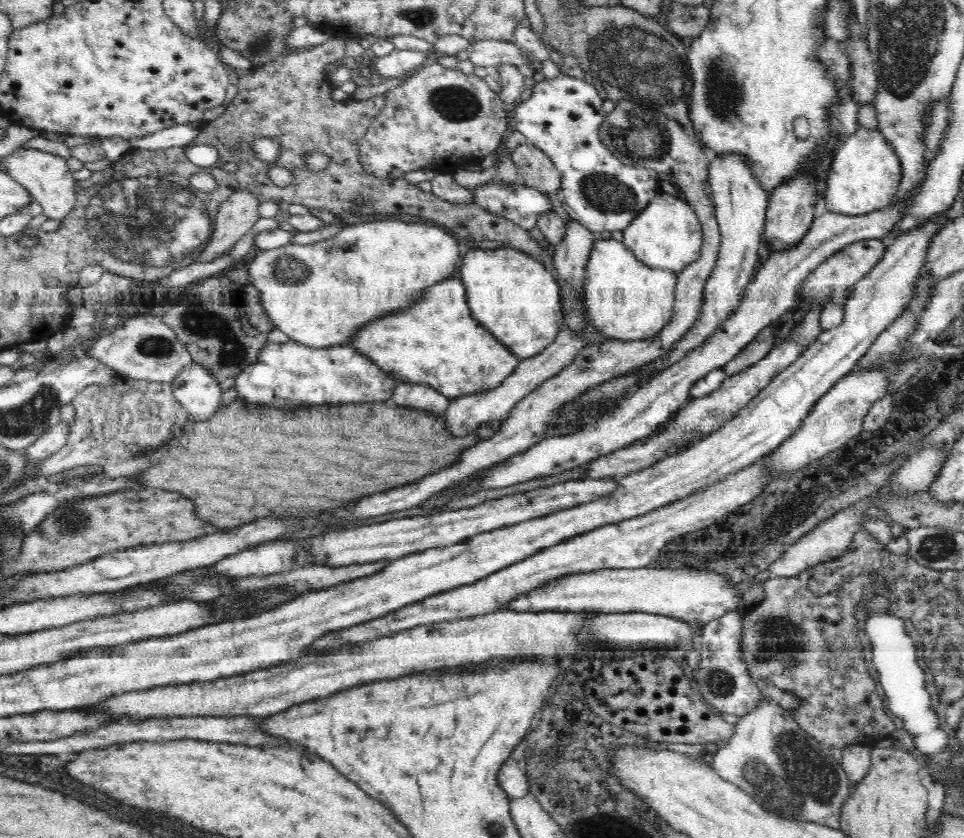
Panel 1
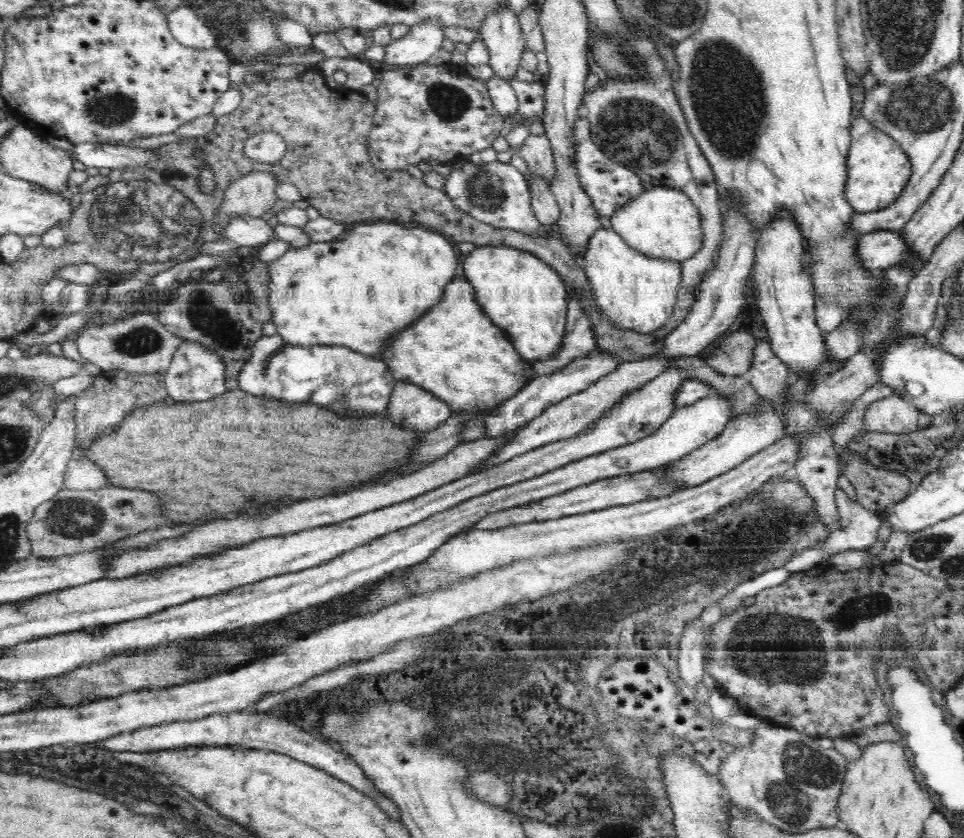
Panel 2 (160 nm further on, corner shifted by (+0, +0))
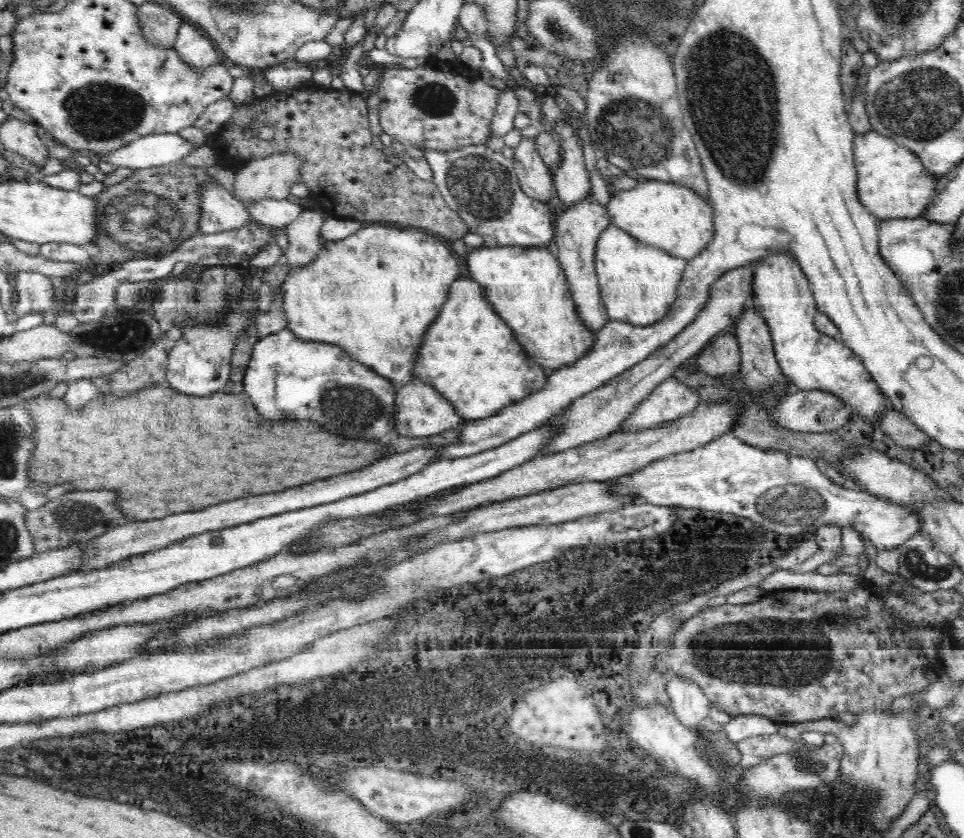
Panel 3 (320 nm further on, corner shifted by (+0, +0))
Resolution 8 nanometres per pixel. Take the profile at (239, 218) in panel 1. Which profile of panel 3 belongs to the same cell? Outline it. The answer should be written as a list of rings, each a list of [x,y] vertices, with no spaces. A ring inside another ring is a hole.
[[[288,153],[269,155],[238,170],[232,196],[247,204],[282,200],[290,196],[290,188],[299,182],[300,159]]]

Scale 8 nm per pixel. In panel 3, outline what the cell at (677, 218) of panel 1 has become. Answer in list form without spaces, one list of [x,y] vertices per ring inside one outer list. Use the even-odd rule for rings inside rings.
[[[641,179],[634,188],[612,194],[607,209],[609,224],[620,227],[620,229],[630,233],[636,240],[646,245],[662,249],[672,256],[686,260],[698,256],[708,246],[715,234],[713,225],[715,212],[710,203],[704,202],[700,196],[697,196],[696,192],[669,182]]]

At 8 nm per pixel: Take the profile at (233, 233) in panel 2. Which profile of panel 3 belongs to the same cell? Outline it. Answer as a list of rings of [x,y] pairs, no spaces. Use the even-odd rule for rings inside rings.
[[[206,181],[200,193],[200,230],[214,234],[234,229],[248,228],[254,218],[247,205],[232,196],[218,181]]]

